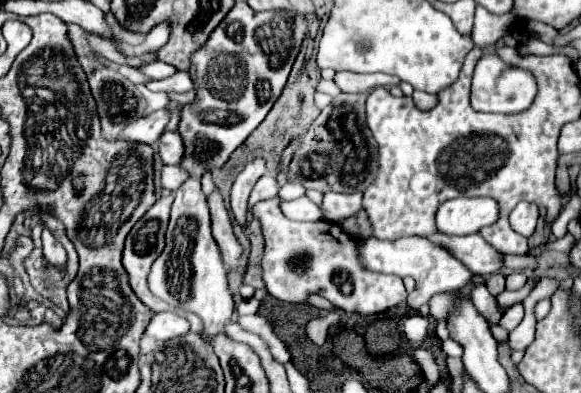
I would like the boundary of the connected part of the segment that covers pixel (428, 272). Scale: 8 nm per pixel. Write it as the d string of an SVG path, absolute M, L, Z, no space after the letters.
M369 237L365 241L359 241L359 261L369 271L411 275L417 281L414 290L407 296L407 305L413 311L419 311L419 307L429 303L429 299L437 293L467 287L473 277L469 269L463 267L463 263L459 263L451 253L435 247L433 243L427 243L423 237L401 237L395 241L381 241L377 237Z

